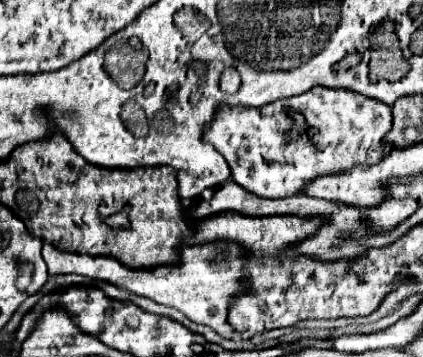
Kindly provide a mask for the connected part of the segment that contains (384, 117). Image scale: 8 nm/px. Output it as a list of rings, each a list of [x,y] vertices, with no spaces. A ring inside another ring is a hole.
[[[325,86],[277,102],[261,108],[221,106],[203,130],[203,140],[213,144],[231,166],[231,178],[249,192],[263,198],[293,196],[317,174],[355,164],[375,164],[385,156],[383,138],[391,128],[387,104],[351,90]],[[297,116],[303,118],[303,128],[293,124]],[[291,128],[293,136],[287,138]]]

